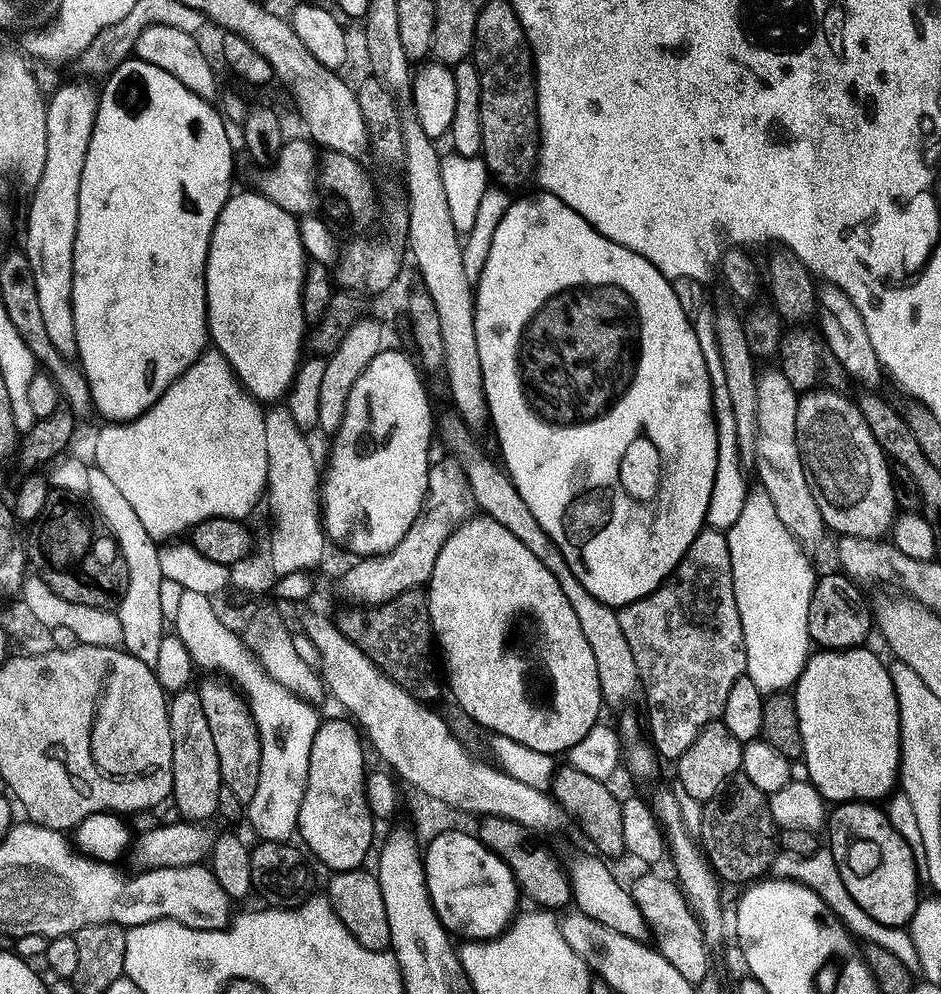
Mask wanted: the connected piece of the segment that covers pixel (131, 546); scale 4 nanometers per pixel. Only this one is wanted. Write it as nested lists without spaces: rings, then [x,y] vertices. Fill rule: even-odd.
[[[88,467],[87,497],[97,511],[101,521],[106,522],[109,533],[115,538],[127,566],[127,588],[124,591],[116,613],[122,622],[123,648],[132,656],[153,668],[157,664],[159,645],[166,634],[166,621],[162,616],[160,584],[164,580],[160,567],[159,545],[139,521],[130,502],[123,497],[121,490],[100,467]],[[91,498],[91,499],[90,499]]]

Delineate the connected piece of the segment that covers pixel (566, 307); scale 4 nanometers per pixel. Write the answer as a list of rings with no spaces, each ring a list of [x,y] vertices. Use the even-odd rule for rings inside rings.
[[[543,190],[537,191],[537,193],[537,196],[524,196],[521,200],[514,201],[501,214],[500,221],[497,222],[496,229],[492,232],[492,238],[487,241],[489,253],[486,255],[485,265],[481,267],[481,274],[474,283],[474,299],[476,302],[474,334],[478,342],[478,362],[482,362],[482,382],[486,390],[488,414],[490,424],[496,427],[496,440],[500,443],[501,454],[504,455],[502,464],[508,473],[508,479],[511,480],[512,487],[518,490],[522,502],[526,502],[526,506],[530,506],[530,514],[534,514],[534,518],[538,518],[538,526],[542,526],[542,530],[546,530],[549,538],[556,543],[565,562],[570,566],[570,570],[574,570],[578,582],[594,598],[619,610],[625,604],[629,604],[631,600],[637,600],[653,592],[676,569],[678,562],[686,554],[690,542],[694,542],[694,538],[699,534],[701,528],[705,527],[706,506],[710,502],[710,490],[714,490],[714,474],[718,466],[718,434],[716,433],[716,417],[712,415],[712,383],[706,370],[706,358],[703,357],[702,349],[698,346],[693,321],[684,313],[682,306],[678,306],[678,294],[674,294],[672,281],[663,276],[646,258],[642,258],[642,254],[606,238],[600,232],[596,232],[594,226],[590,226],[590,222],[586,222],[586,218],[582,218],[582,214],[570,210],[570,206],[566,206],[566,202],[562,202],[554,194]]]

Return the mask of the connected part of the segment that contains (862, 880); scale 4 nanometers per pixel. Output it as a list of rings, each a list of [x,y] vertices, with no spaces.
[[[849,800],[835,805],[827,813],[827,847],[838,862],[838,874],[850,890],[850,898],[887,928],[904,928],[911,920],[918,903],[918,879],[914,854],[898,831],[888,821],[883,807],[863,800]]]

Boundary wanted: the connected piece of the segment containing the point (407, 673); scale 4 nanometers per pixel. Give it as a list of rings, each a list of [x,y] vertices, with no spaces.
[[[411,588],[402,594],[398,594],[393,600],[387,600],[385,604],[348,606],[345,609],[345,612],[340,617],[335,617],[334,620],[341,634],[350,642],[354,642],[354,646],[358,646],[358,650],[362,650],[362,654],[366,654],[366,658],[370,658],[370,662],[374,662],[374,666],[381,668],[393,682],[398,686],[402,686],[402,690],[410,693],[415,700],[436,702],[432,700],[439,698],[442,680],[441,677],[440,680],[436,677],[437,657],[436,660],[432,657],[432,648],[434,652],[434,633],[430,610],[428,609],[427,591]]]

